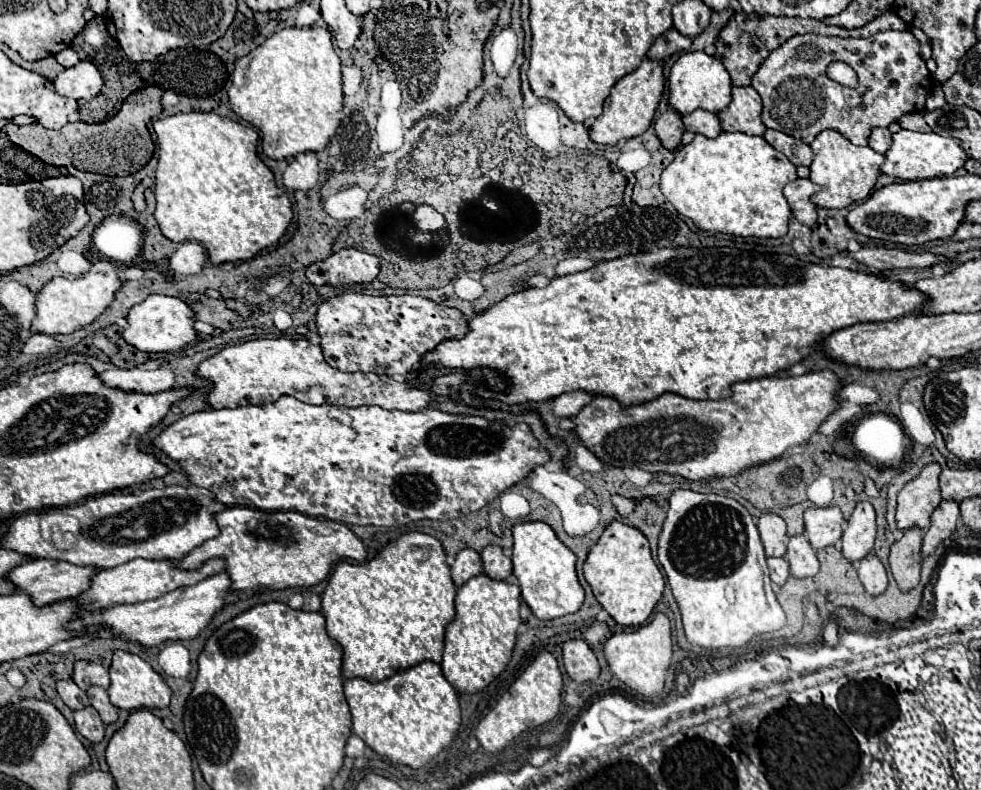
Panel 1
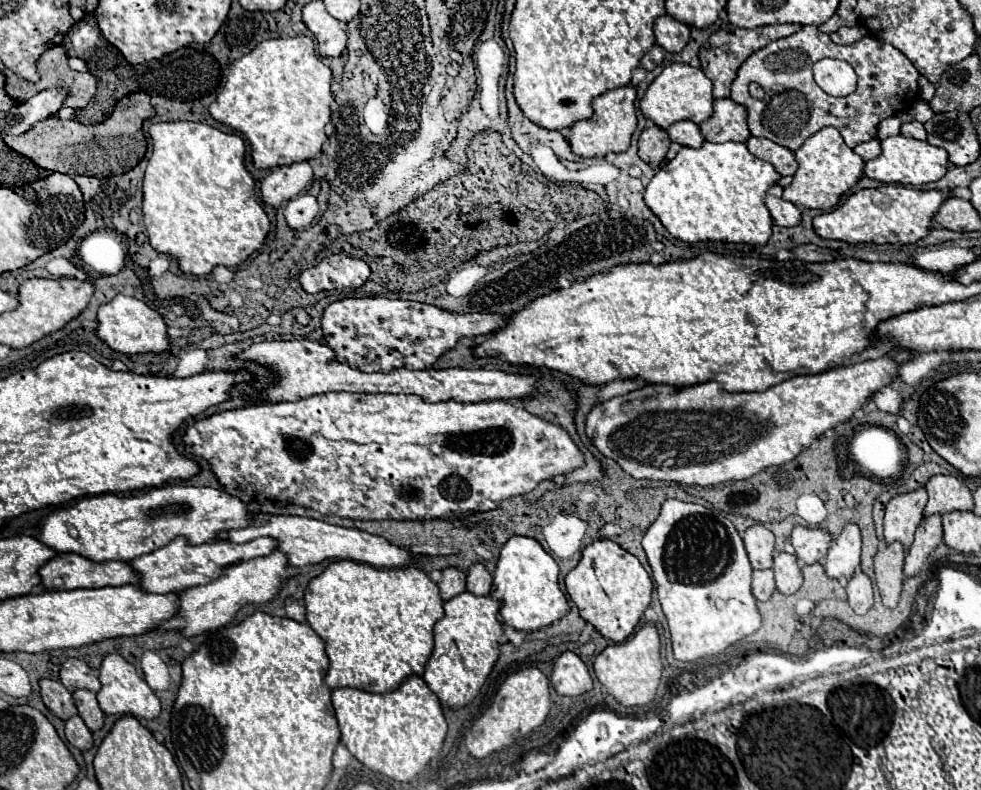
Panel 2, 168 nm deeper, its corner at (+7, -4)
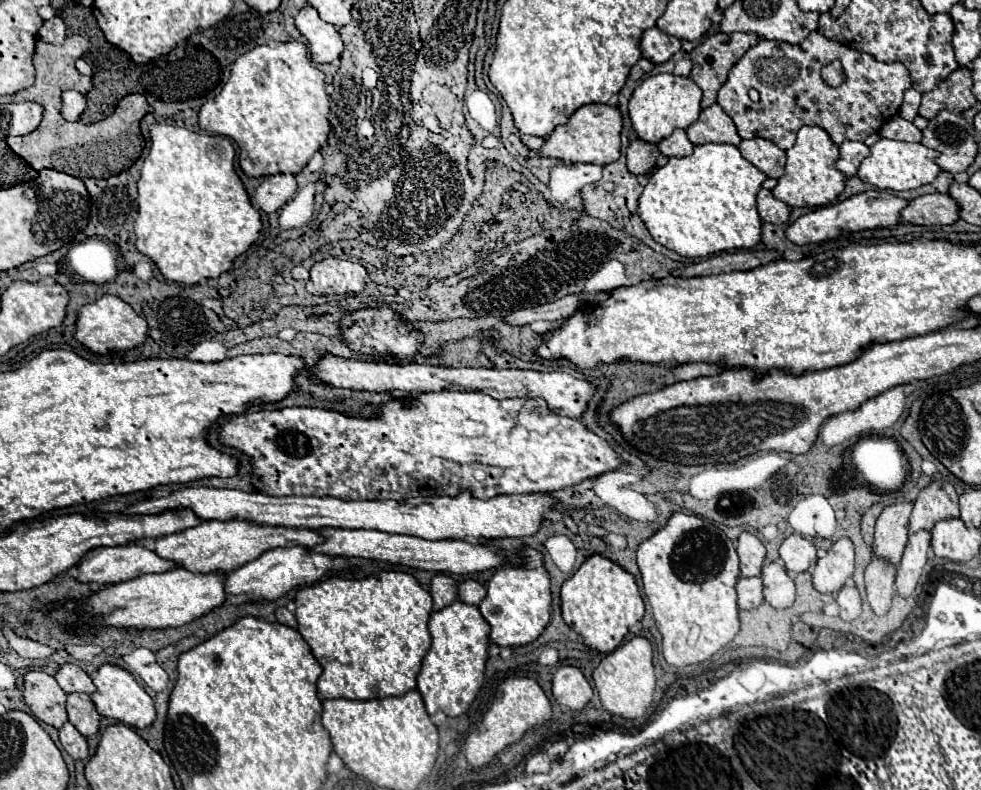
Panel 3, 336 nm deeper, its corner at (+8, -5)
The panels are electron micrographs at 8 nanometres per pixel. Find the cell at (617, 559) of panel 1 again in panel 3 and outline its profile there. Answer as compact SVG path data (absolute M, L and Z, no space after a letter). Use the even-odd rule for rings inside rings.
M595 554L587 558L581 568L565 580L561 586L561 616L585 642L585 646L611 652L615 650L629 632L629 626L637 624L645 614L645 604L639 588L629 572L619 564Z

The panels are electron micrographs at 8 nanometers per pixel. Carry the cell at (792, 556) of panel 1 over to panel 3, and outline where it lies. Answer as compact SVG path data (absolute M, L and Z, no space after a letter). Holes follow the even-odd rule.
M769 562L761 570L763 598L773 608L789 608L795 600L795 582L787 576L781 562Z

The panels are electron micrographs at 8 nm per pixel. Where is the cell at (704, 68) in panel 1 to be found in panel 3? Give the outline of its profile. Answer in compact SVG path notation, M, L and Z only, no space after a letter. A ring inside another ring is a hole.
M655 74L645 78L629 98L629 118L633 124L633 132L639 140L657 144L675 128L687 128L699 118L701 112L701 90L699 86L683 76L675 74Z

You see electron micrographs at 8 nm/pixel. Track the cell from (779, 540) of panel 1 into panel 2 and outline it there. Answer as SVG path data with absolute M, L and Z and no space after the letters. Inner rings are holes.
M752 525L744 533L744 545L754 569L770 569L774 557L774 533L764 525Z

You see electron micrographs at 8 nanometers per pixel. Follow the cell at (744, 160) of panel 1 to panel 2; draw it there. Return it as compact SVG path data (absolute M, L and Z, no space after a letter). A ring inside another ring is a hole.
M704 141L700 149L682 147L672 161L666 161L646 187L644 201L660 217L664 227L680 241L730 241L766 245L772 235L772 215L764 205L766 191L780 179L772 163L754 157L744 143L710 143Z

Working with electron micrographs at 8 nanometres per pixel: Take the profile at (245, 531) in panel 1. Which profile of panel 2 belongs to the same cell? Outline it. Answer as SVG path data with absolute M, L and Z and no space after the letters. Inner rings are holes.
M256 513L252 515L252 523L244 529L222 531L216 539L232 541L232 543L248 543L258 537L272 537L276 539L276 549L288 557L288 567L306 567L314 563L322 563L326 559L350 559L358 563L368 563L374 567L402 567L406 565L412 555L382 537L370 535L358 529L346 529L340 525L332 525L312 517L298 517L298 515L276 515L276 513Z

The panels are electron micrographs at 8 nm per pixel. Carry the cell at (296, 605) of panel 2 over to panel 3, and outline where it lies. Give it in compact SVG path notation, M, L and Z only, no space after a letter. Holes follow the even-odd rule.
M277 608L275 610L275 618L277 618L279 624L285 624L289 628L297 628L297 620L295 620L295 616L287 608Z

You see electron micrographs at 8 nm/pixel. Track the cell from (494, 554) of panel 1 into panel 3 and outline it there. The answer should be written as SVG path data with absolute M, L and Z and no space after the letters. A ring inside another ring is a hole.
M465 580L459 584L459 600L477 606L485 598L485 588L475 580Z

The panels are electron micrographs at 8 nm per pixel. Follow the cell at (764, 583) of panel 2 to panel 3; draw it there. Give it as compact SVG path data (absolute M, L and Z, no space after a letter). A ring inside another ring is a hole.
M759 578L737 580L737 606L739 610L753 610L763 602L763 584Z

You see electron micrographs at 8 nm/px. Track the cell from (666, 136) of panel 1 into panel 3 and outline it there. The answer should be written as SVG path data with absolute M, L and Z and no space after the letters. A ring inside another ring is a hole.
M631 138L627 146L627 168L631 174L649 174L655 168L659 150L655 144L647 144L639 138Z

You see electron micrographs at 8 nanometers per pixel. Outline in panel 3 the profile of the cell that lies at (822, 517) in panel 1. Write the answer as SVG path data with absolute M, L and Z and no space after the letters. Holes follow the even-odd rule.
M791 534L783 540L779 548L779 556L787 572L807 572L813 570L817 562L817 548L807 538L799 534Z

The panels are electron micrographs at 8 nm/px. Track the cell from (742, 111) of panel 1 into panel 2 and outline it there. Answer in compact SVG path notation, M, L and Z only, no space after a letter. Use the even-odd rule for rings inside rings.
M730 97L714 101L714 115L702 125L702 135L706 141L726 143L726 141L748 141L750 129L746 123L746 107L734 103Z

